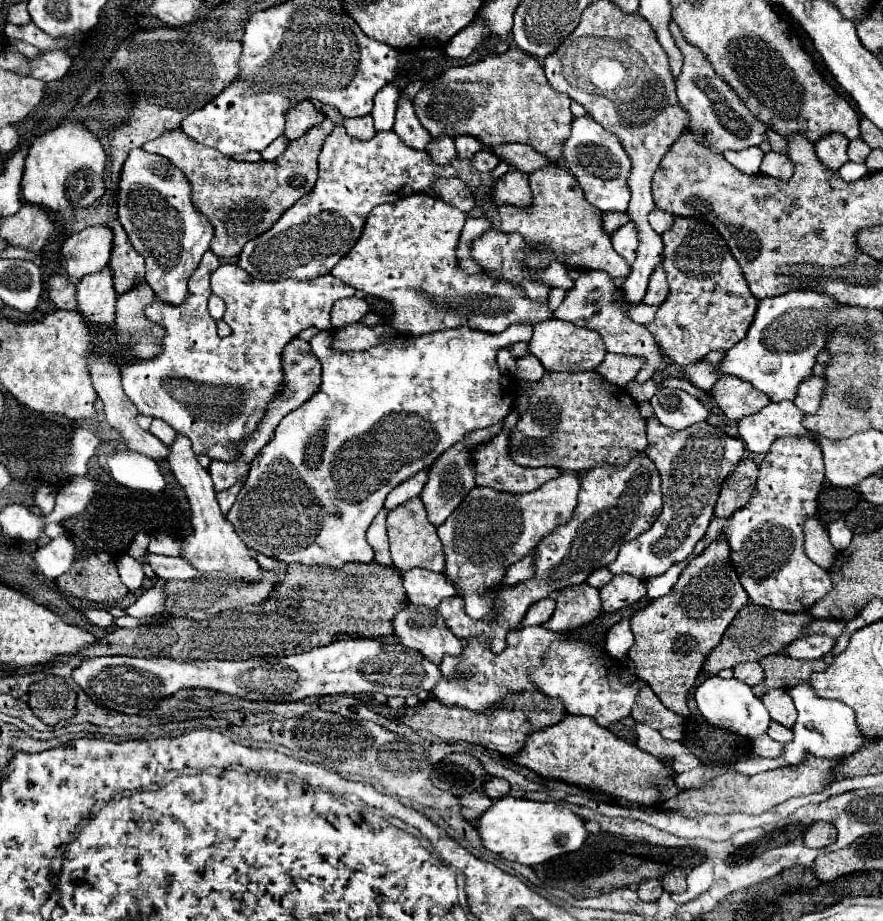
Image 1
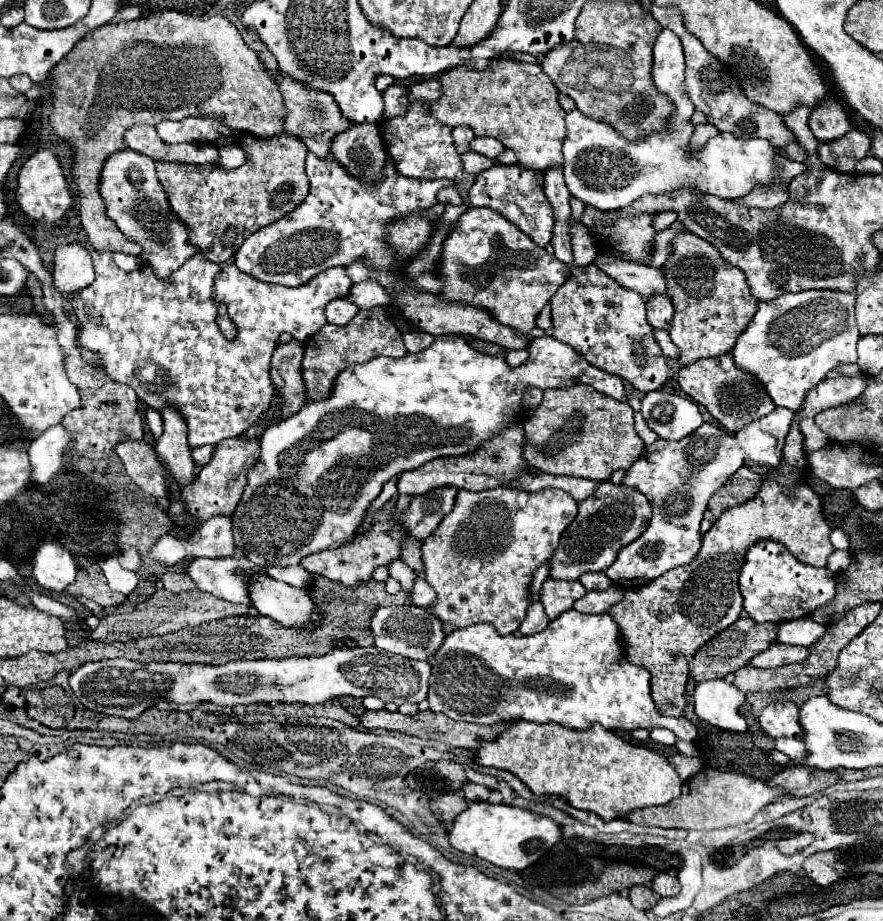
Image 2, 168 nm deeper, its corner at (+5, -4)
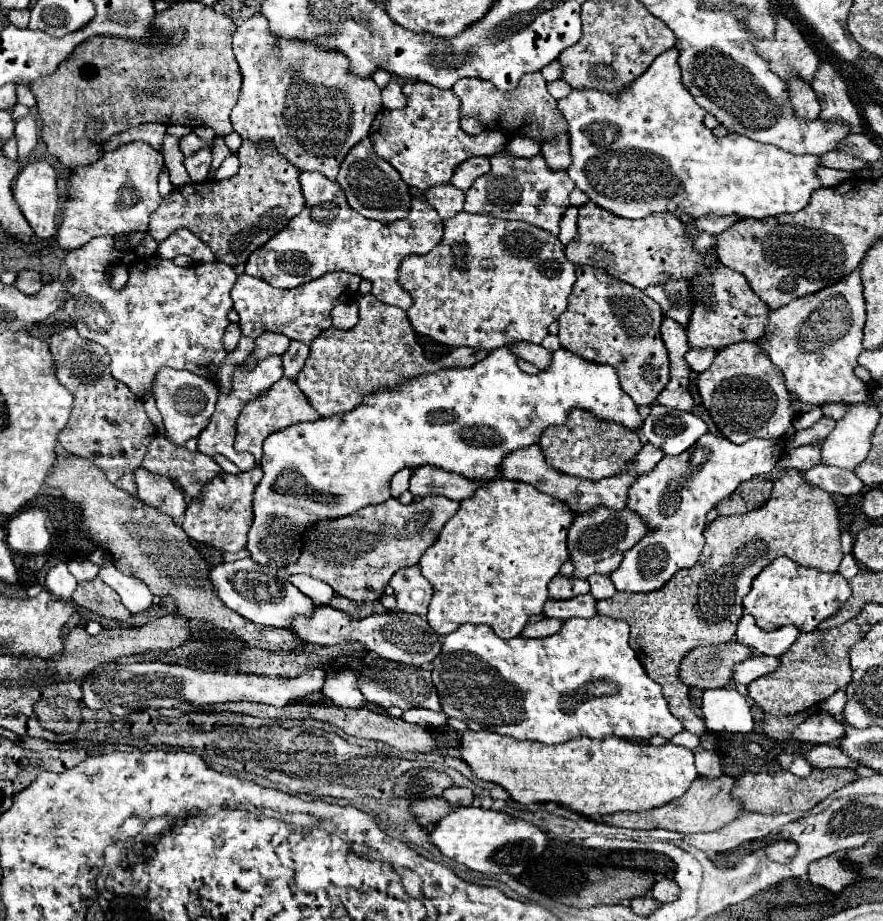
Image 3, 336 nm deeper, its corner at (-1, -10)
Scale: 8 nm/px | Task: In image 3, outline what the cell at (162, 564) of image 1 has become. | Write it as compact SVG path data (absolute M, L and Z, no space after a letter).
M243 558L237 562L221 562L211 568L209 580L215 588L215 594L235 612L239 612L243 618L255 622L255 624L265 624L265 626L275 626L275 628L289 628L293 616L307 616L313 610L313 602L303 596L293 584L285 582L279 574L279 570L263 568L251 558Z

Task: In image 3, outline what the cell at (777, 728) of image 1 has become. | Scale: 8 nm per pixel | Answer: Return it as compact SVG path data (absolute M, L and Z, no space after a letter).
M819 744L809 748L803 758L813 766L813 768L861 768L861 764L853 762L849 756L845 756L839 748Z

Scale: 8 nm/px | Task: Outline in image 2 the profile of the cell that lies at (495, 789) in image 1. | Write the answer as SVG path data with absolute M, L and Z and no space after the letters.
M467 782L463 788L463 796L465 796L465 800L471 800L471 802L477 802L477 800L487 800L489 798L489 788L483 788L483 786L479 786L479 784L471 784L471 782Z

